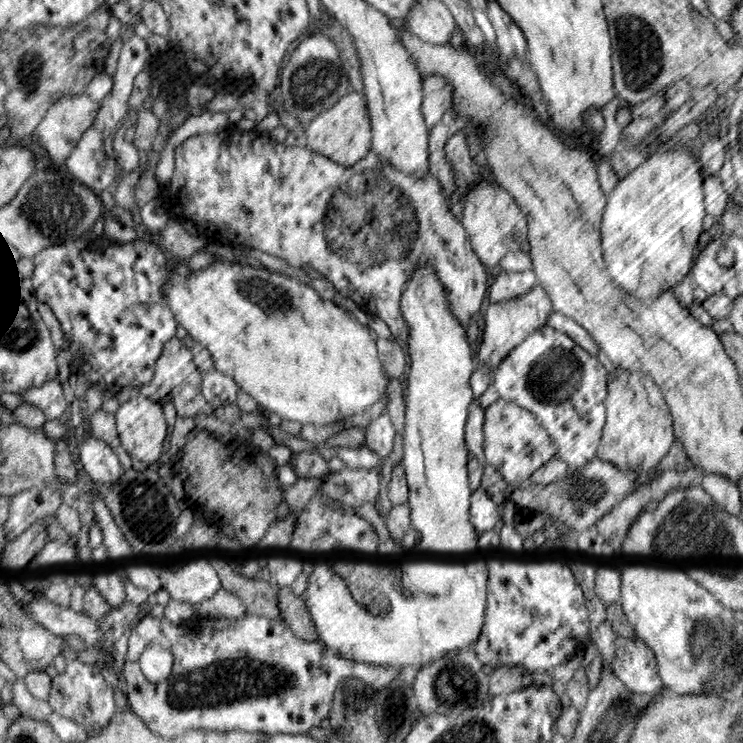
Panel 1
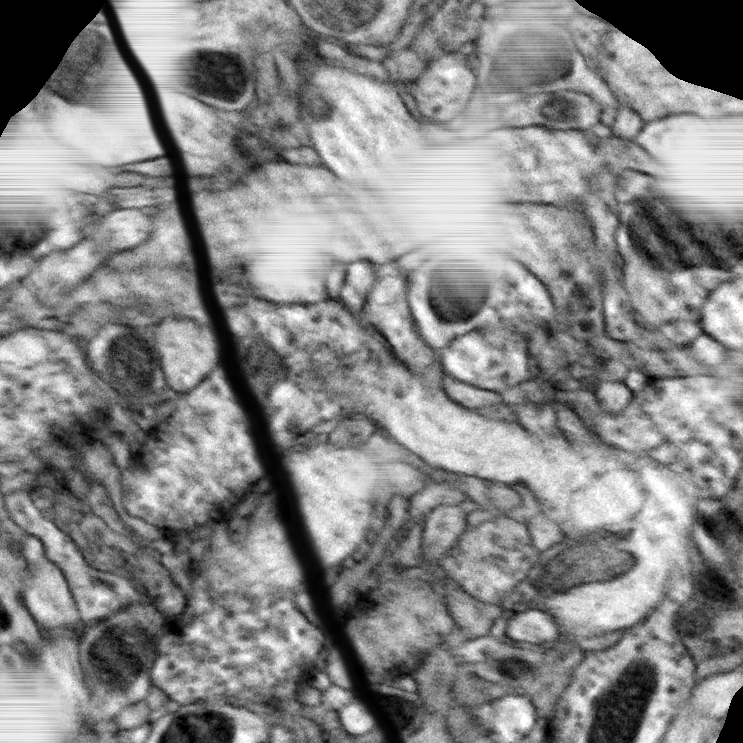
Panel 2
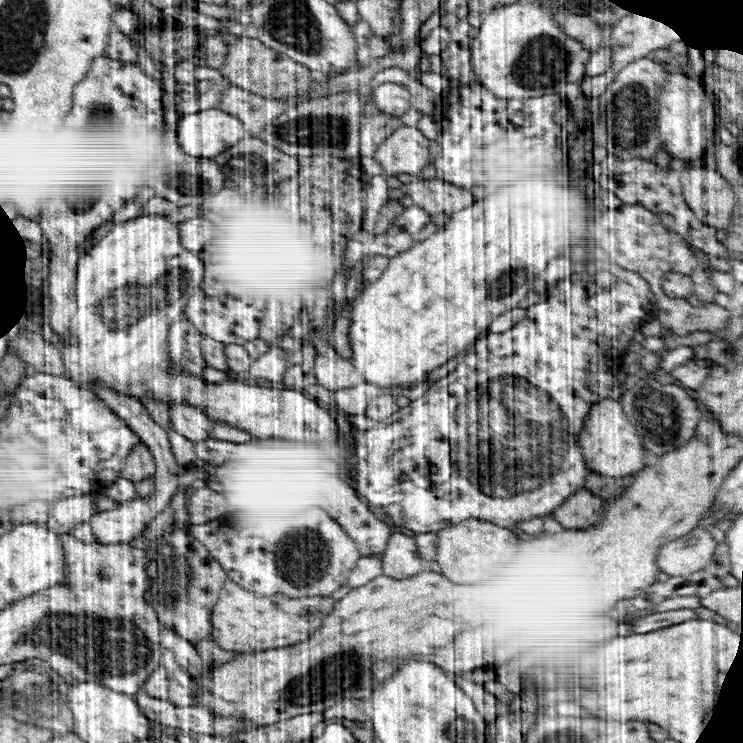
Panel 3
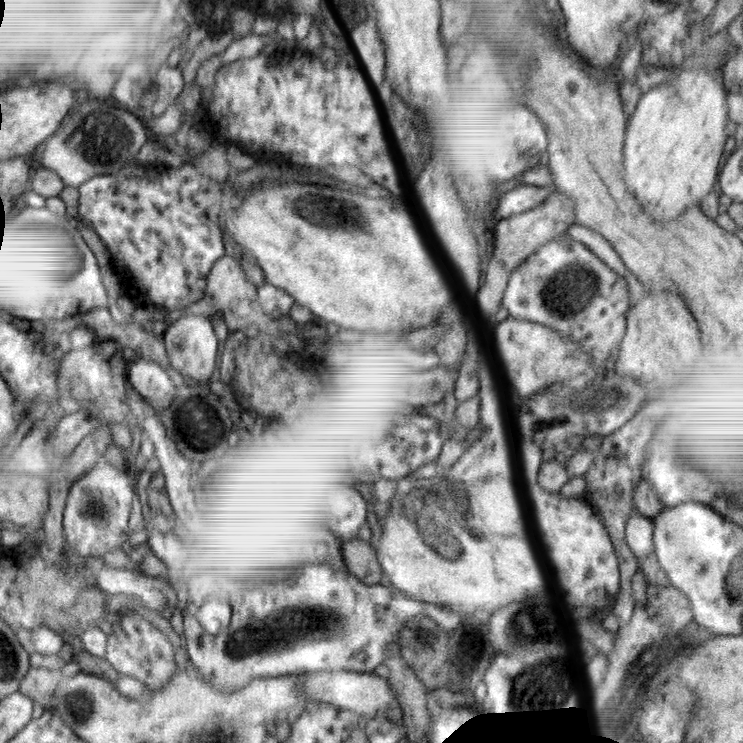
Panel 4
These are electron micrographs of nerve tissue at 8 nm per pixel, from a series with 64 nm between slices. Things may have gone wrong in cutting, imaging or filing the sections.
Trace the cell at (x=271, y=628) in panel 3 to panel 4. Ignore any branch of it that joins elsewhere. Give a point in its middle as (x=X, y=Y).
(x=661, y=349)

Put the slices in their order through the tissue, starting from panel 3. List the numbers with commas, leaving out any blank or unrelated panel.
3, 2, 1, 4

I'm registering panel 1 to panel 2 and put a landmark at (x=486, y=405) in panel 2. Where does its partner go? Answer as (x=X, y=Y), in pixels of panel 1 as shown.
(x=472, y=463)

